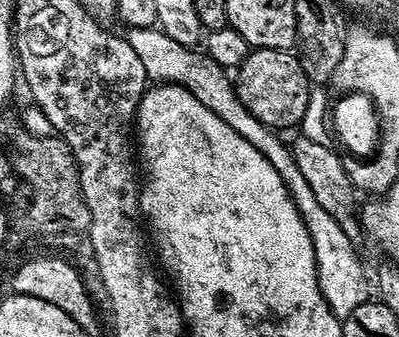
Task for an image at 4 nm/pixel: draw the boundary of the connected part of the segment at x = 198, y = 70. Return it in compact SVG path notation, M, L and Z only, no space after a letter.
M127 27L126 37L130 48L134 48L138 60L142 60L142 68L146 68L149 79L156 84L171 84L174 86L184 86L190 91L218 120L226 120L238 136L242 136L274 168L274 172L288 185L288 195L294 200L302 220L306 224L306 232L310 232L310 240L314 244L314 260L316 261L316 275L318 276L318 286L330 312L334 316L343 320L358 308L358 304L369 301L368 294L368 274L364 271L364 266L360 263L360 258L356 255L357 243L346 236L339 228L337 220L330 216L326 209L314 198L313 189L309 187L306 180L298 170L297 164L292 156L289 145L280 140L281 135L270 126L264 126L258 119L248 111L242 104L242 100L236 94L236 88L229 71L222 69L210 56L196 48L189 48L178 44L176 40L170 40L163 30L159 28L134 28Z

